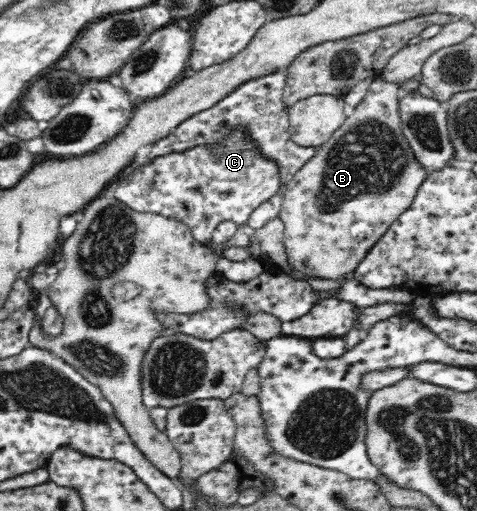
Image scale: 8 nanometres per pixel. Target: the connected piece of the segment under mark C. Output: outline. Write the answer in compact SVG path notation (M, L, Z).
M236 129L219 147L194 147L183 153L172 153L156 157L151 163L134 169L128 176L117 181L115 198L138 212L162 215L166 218L186 224L191 228L193 237L208 244L212 233L220 222L232 220L238 226L247 222L250 215L261 204L282 191L280 173L276 163L266 159L256 151L250 139Z

